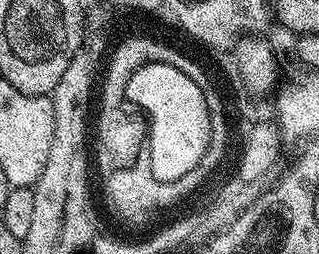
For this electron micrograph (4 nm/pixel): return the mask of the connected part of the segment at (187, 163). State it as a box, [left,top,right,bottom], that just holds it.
[125,62,211,183]

